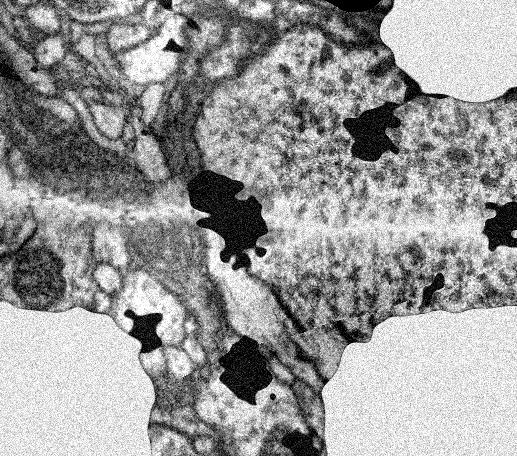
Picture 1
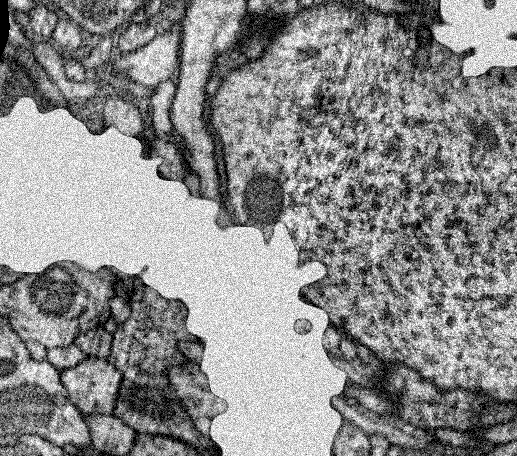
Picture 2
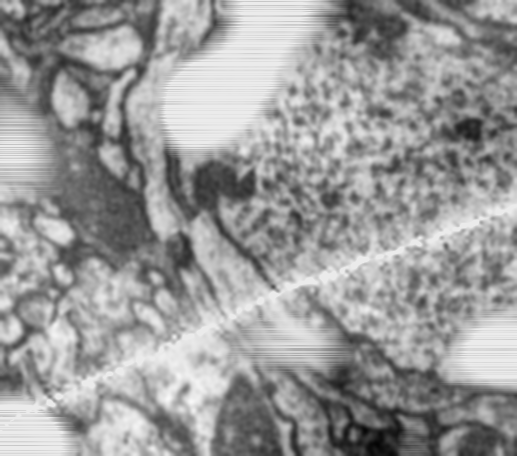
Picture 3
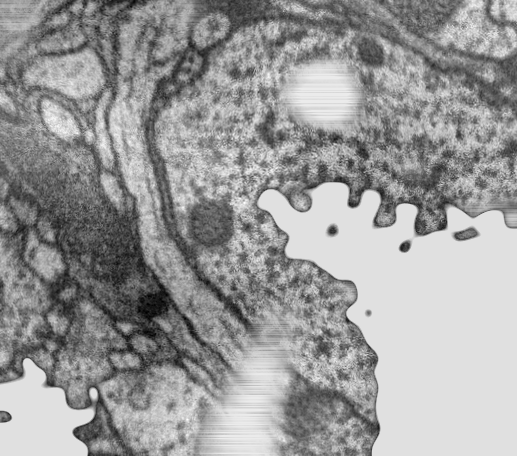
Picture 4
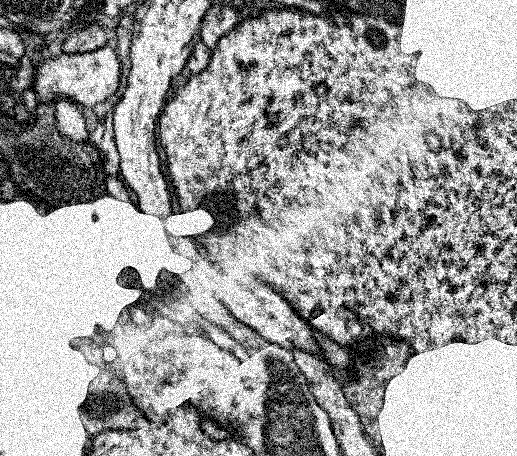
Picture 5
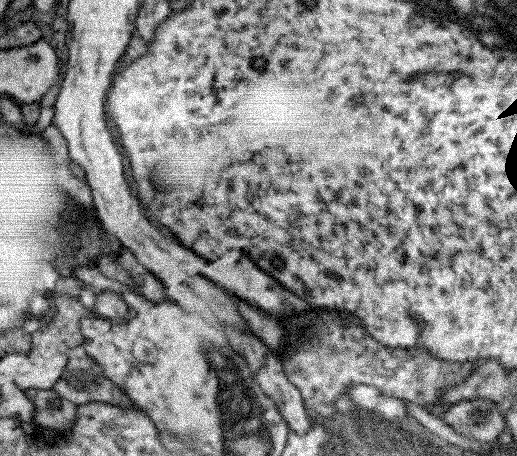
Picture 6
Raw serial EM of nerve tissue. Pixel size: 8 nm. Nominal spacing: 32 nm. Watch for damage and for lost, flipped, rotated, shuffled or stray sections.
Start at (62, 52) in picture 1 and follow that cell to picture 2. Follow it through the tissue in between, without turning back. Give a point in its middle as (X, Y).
(73, 69)

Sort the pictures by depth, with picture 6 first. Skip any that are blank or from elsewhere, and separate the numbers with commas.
6, 5, 4, 3, 2, 1

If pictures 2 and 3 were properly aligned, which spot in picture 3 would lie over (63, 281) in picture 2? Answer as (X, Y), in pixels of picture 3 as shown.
(3, 248)

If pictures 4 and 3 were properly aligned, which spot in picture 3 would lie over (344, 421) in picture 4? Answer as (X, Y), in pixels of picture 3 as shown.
(371, 363)

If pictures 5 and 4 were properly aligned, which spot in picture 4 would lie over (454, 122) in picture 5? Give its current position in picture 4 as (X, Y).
(428, 161)

